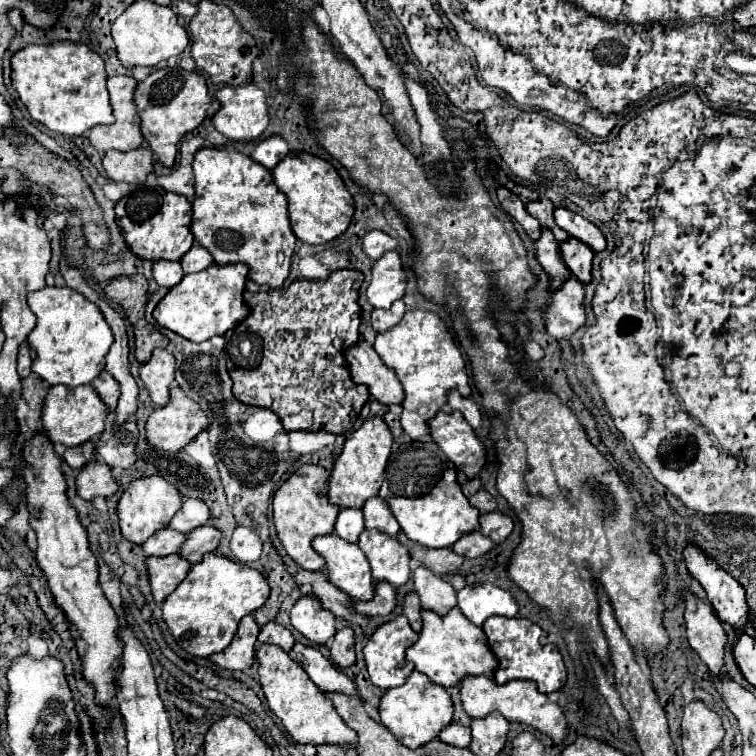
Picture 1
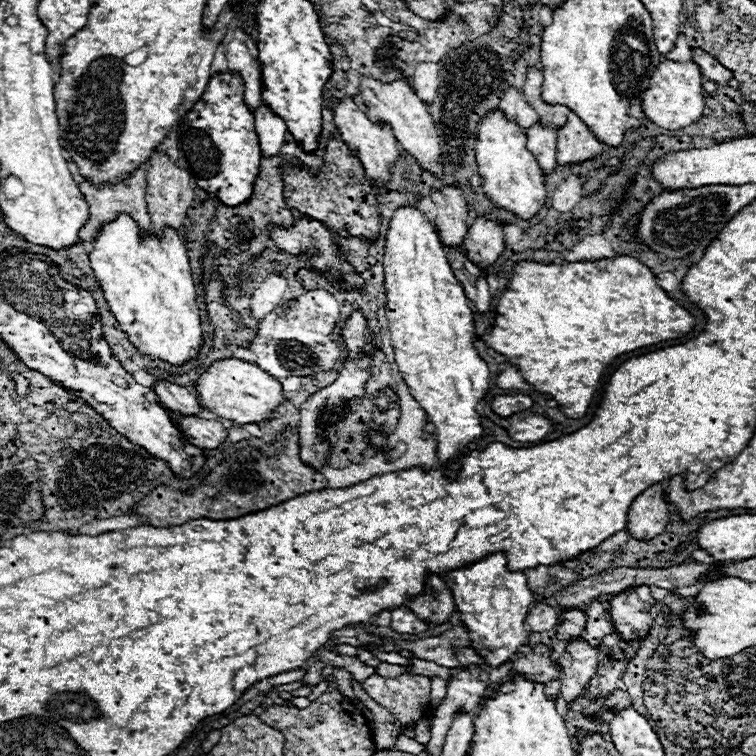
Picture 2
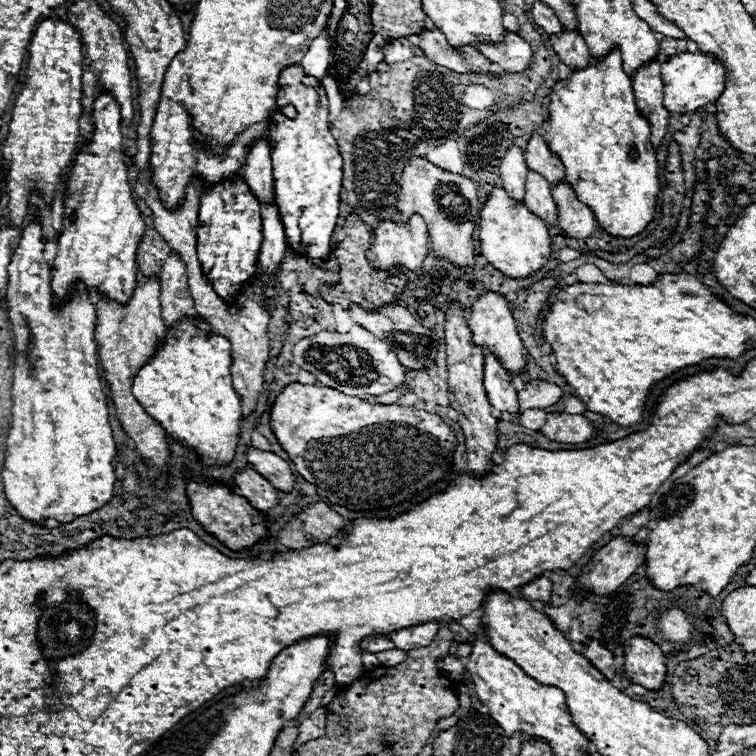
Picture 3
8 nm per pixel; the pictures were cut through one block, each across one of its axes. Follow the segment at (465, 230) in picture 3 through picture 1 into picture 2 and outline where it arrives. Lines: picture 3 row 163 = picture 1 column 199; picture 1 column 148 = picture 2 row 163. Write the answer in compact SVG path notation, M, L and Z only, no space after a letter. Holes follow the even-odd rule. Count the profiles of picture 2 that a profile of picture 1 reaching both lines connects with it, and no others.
M364 78L364 82L360 82L360 100L362 100L362 104L366 104L366 112L372 122L390 124L400 146L410 156L416 158L416 162L422 170L428 170L438 180L442 178L442 174L444 174L442 150L440 150L440 138L436 134L432 116L428 114L426 104L416 96L416 92L404 80L396 80L392 84L380 84L372 78Z

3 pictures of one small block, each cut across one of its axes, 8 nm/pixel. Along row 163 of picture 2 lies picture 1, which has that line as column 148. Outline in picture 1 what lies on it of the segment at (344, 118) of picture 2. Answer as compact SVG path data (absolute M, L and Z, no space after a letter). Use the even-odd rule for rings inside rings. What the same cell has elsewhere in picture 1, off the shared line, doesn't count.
M156 348L152 358L140 366L140 380L156 406L164 406L168 402L170 384L174 380L174 362L176 360L168 350Z

